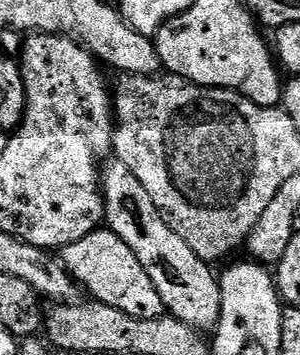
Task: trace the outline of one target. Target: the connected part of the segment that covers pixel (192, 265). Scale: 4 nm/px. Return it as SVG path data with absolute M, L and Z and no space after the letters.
M119 161L106 162L101 190L105 192L104 222L108 230L123 237L131 253L139 257L139 265L147 269L147 277L151 277L155 289L159 289L166 312L197 331L212 332L221 316L221 284L215 271L213 275L214 268L200 259L191 245L187 245L187 241L167 225L159 209L155 209L155 201L151 201L147 189L139 185L139 177L135 177L127 165Z

